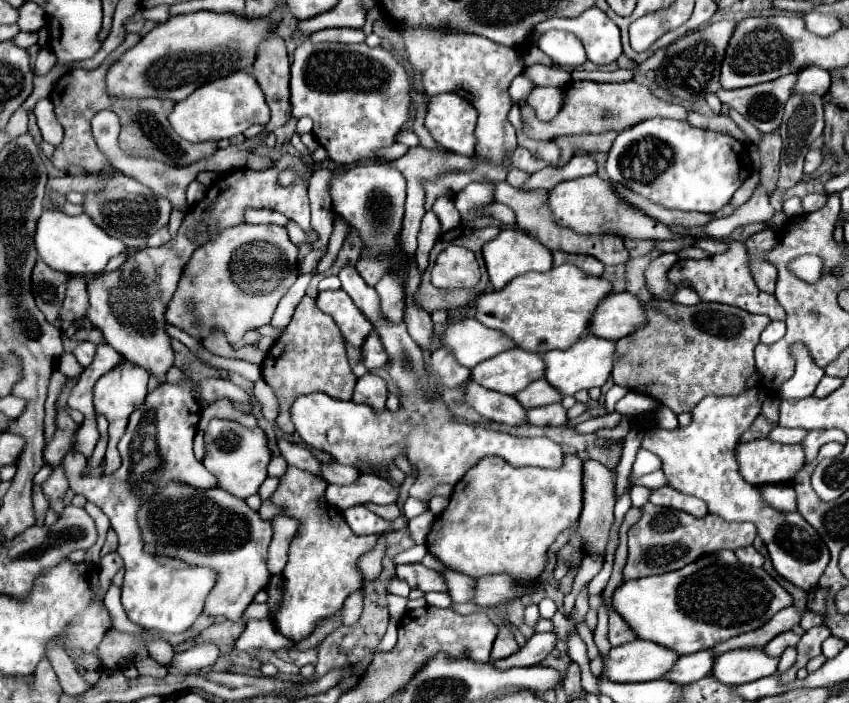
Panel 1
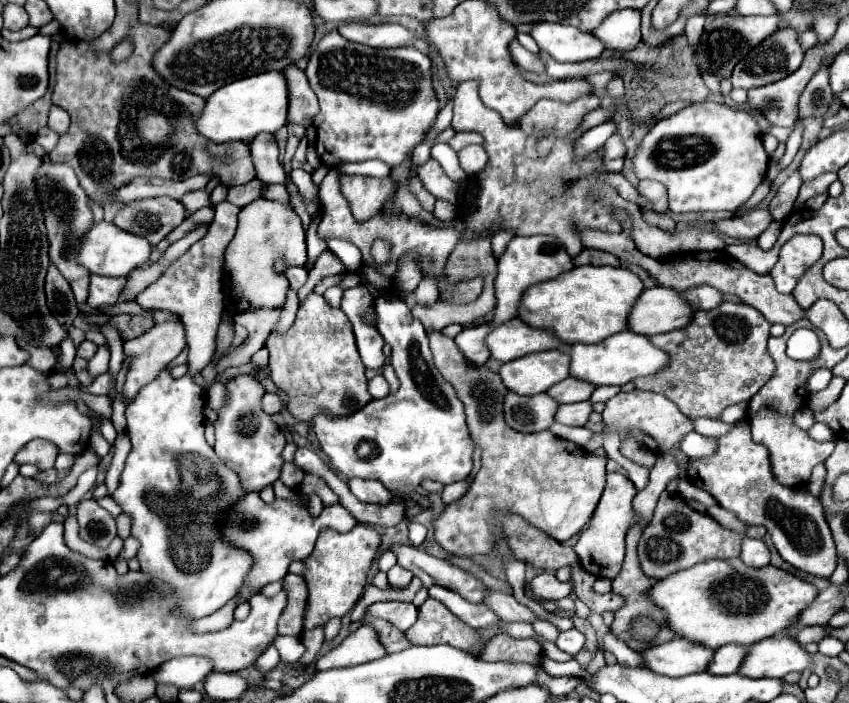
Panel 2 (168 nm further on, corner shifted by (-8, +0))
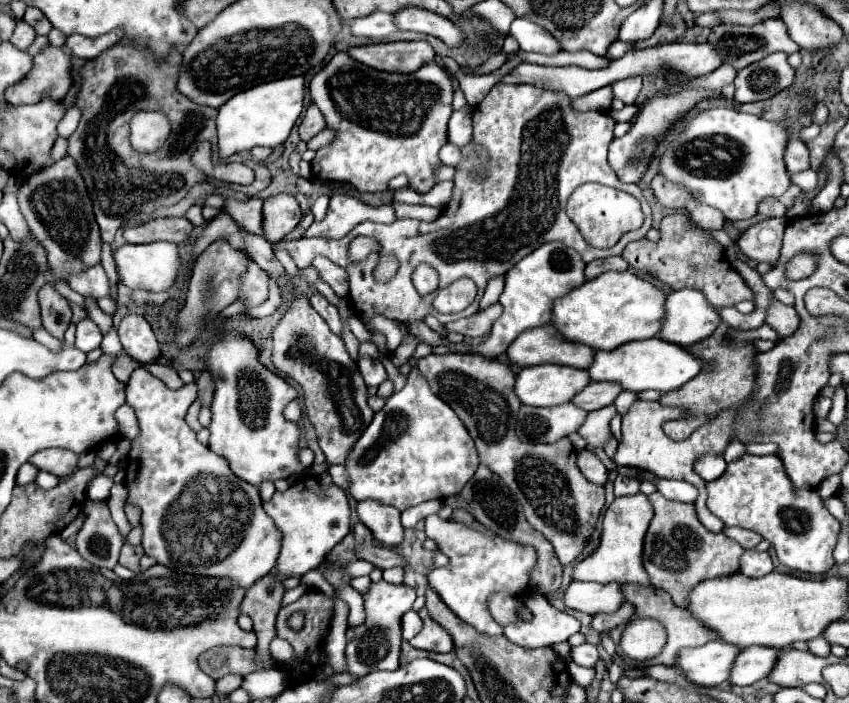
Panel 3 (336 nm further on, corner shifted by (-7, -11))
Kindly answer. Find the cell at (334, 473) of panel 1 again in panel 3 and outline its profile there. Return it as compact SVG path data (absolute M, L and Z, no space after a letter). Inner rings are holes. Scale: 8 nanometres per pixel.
M375 500L357 502L359 520L373 532L375 540L387 546L397 546L403 540L403 526L399 522L399 510Z

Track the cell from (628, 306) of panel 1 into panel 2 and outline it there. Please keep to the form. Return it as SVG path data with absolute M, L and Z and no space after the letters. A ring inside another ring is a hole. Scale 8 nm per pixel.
M658 285L640 295L628 317L628 329L642 335L668 333L686 327L692 315L694 307L680 291Z

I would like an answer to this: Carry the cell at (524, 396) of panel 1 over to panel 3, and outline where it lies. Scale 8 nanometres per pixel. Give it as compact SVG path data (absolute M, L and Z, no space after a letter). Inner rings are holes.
M591 382L579 394L573 396L571 404L575 404L581 410L591 412L591 410L599 410L601 404L603 406L613 404L613 400L619 392L621 392L619 386L611 386L611 382Z

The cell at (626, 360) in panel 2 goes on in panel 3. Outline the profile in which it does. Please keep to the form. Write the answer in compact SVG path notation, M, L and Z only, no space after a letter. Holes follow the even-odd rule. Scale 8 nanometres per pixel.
M657 336L637 342L627 342L625 346L619 346L611 352L595 350L593 362L587 368L593 382L615 382L621 384L623 390L629 392L641 392L641 390L659 390L669 392L679 386L683 386L689 378L693 378L701 370L701 362L693 358L685 348L665 342Z

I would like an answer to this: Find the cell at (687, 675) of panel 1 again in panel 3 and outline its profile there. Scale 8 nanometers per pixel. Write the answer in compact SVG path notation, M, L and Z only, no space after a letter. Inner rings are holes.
M749 646L747 650L741 650L741 654L735 658L729 682L737 686L749 686L761 678L765 678L775 664L777 650L763 648L763 646Z

